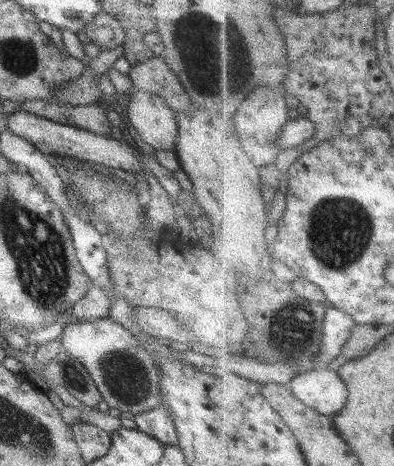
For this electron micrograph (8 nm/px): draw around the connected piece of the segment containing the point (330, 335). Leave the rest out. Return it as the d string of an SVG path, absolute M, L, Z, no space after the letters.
M331 305L325 323L323 353L317 357L315 369L327 369L338 355L343 355L343 349L358 326L353 315Z

